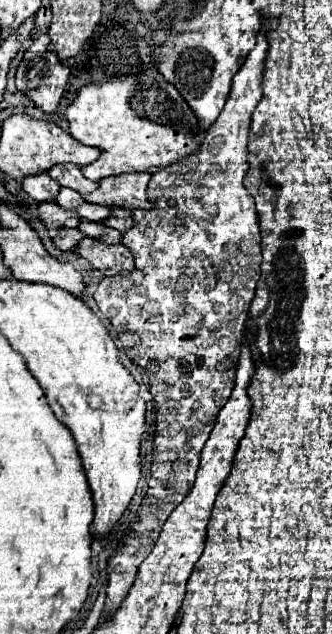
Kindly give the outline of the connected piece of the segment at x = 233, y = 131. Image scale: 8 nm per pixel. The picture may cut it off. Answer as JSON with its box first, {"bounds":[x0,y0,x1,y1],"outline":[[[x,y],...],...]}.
{"bounds":[93,20,269,618],"outline":[[[267,20],[261,28],[261,32],[257,34],[257,44],[255,48],[249,52],[245,64],[239,68],[239,72],[235,74],[233,78],[233,86],[231,86],[231,92],[229,92],[229,98],[227,98],[227,104],[225,108],[221,110],[221,114],[217,116],[217,120],[211,124],[211,128],[207,130],[207,136],[203,138],[203,144],[201,144],[201,150],[197,154],[191,154],[191,156],[185,156],[183,160],[167,166],[167,168],[161,168],[157,170],[151,180],[149,180],[149,188],[147,188],[147,198],[149,200],[155,200],[155,208],[153,210],[133,210],[133,216],[135,216],[135,226],[131,230],[127,230],[123,234],[123,240],[121,244],[129,248],[129,252],[133,254],[135,258],[135,272],[131,274],[117,274],[115,280],[101,280],[93,298],[99,306],[99,310],[111,320],[115,332],[117,332],[117,338],[119,338],[119,344],[123,346],[125,354],[135,362],[139,364],[147,376],[149,376],[149,390],[153,394],[153,402],[155,402],[155,408],[157,408],[157,422],[155,422],[155,440],[153,440],[153,462],[151,462],[151,480],[149,480],[149,490],[147,490],[147,496],[149,498],[143,498],[141,502],[141,508],[137,512],[137,516],[141,516],[139,522],[133,524],[131,528],[131,534],[125,538],[123,546],[109,558],[109,564],[107,564],[107,572],[109,572],[109,588],[107,588],[107,602],[105,602],[105,610],[103,610],[103,616],[101,618],[109,618],[111,612],[115,612],[119,608],[119,604],[123,602],[123,598],[127,596],[127,590],[129,586],[133,584],[135,580],[135,572],[139,568],[139,564],[147,558],[147,554],[153,550],[153,544],[165,524],[165,520],[169,518],[169,514],[177,508],[177,504],[183,502],[183,498],[187,496],[187,492],[191,490],[193,482],[195,482],[195,472],[197,472],[197,466],[199,466],[199,454],[201,454],[201,448],[203,444],[207,442],[207,436],[215,424],[215,416],[219,412],[219,408],[229,400],[229,394],[233,390],[233,384],[235,384],[235,366],[237,366],[237,360],[239,360],[239,352],[241,352],[241,342],[243,342],[243,330],[245,330],[245,320],[249,316],[249,306],[251,306],[251,300],[255,296],[255,286],[257,286],[257,280],[259,280],[259,266],[261,266],[261,234],[259,234],[259,222],[257,222],[257,210],[255,210],[255,202],[251,198],[251,194],[247,192],[247,188],[243,186],[243,178],[249,170],[249,162],[247,162],[247,140],[249,140],[249,124],[251,124],[251,114],[253,110],[257,108],[257,104],[261,102],[261,88],[263,88],[263,72],[265,72],[265,58],[267,58],[267,34],[269,34],[269,22]]]}

